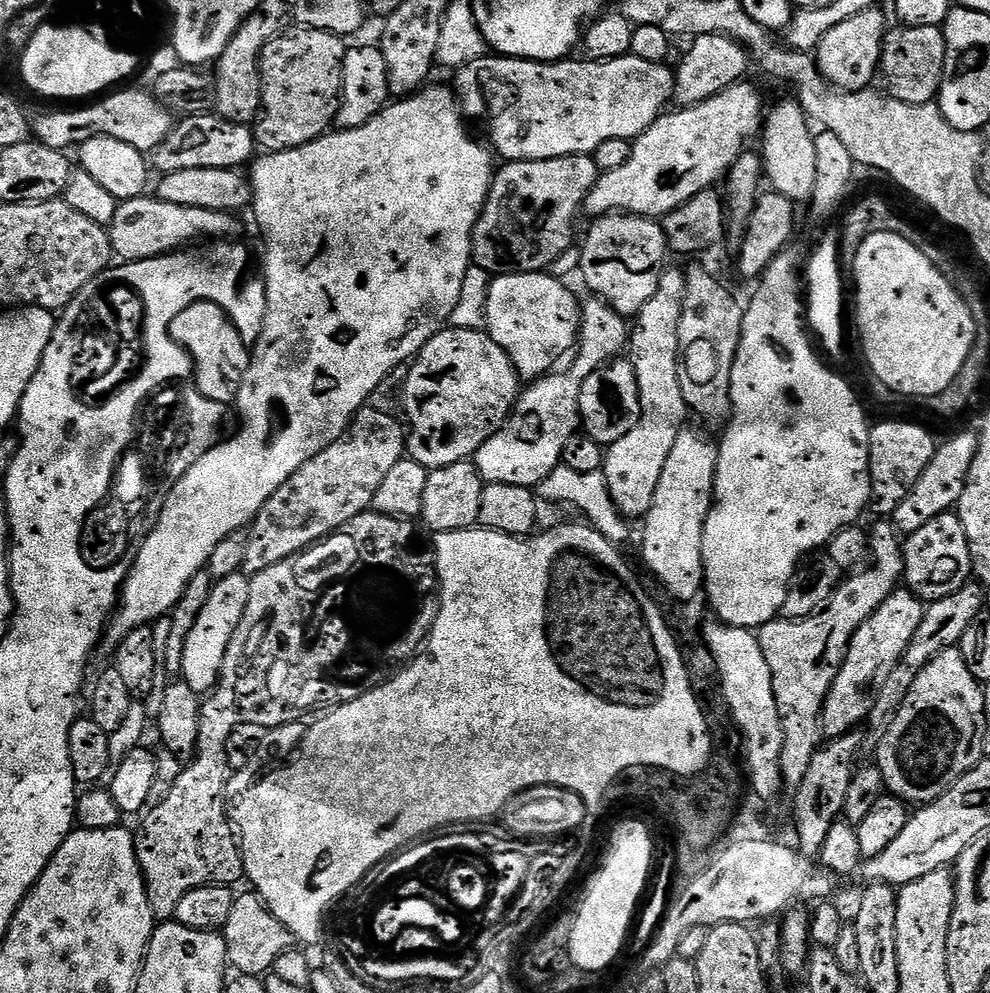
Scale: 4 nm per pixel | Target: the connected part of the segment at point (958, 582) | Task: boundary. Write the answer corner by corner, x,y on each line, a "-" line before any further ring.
955,511
943,512
938,518
930,518
922,530
907,533
903,541
903,583
909,592
925,602
947,598
958,593
973,579
972,555
966,530

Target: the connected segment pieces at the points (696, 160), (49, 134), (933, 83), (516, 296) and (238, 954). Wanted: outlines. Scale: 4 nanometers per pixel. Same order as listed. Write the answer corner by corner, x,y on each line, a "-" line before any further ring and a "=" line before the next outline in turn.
749,82
732,84
717,96
711,96
706,102
696,104
692,108
680,108
676,112
656,119
655,123
637,136
632,144
632,153
625,165
618,170
603,173
597,180
590,194
584,199
583,211
589,212
589,217
606,216
609,214
631,214
662,218
667,212
673,212
678,206
690,202
694,194
709,191
716,183
723,181
734,162
743,156
752,139
761,135
766,123
766,104
764,96
=
123,88
95,102
73,107
76,108
73,112
48,112
45,116
38,117
34,120
34,132
35,135
36,132
40,135
37,136
39,143
46,147
69,150
68,148
75,149
86,143
90,138
109,136
118,138
118,142
127,142
139,152
155,153
156,149
161,148
172,133
173,113
165,108
151,91
143,92
140,88
=
896,26
893,32
891,29
884,33
879,71
882,73
882,80
884,76
888,83
887,91
893,100
901,100
907,104
933,103
939,97
944,81
945,62
946,38
943,27
=
547,271
542,272
510,272
500,274
488,288
488,301
484,304
484,316
488,319
486,331
502,350
512,360
516,367
516,373
525,381
538,380
542,376
549,375
557,367
556,364
564,355
571,353
577,347
580,339
580,318
582,304
576,296
567,288
563,279
557,278
=
252,890
237,895
222,935
227,943
229,965
237,973
246,976
263,977
271,973
275,969
272,967
275,966
276,959
294,944
294,937
288,927
274,918
274,914

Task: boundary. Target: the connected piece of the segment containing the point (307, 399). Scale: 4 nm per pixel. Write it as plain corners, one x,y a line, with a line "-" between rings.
425,87
407,98
389,103
383,112
379,112
361,128
329,131
320,139
304,144
301,148
287,148
285,152
268,152
264,157
261,155
251,165
253,168
252,174
250,173
252,186
250,208
251,211
256,211
256,220
264,231
262,275
267,288
267,302
264,329
251,349
249,368
246,370
240,393
237,394
234,403
235,410
240,411
240,425
229,440
221,439
219,443
209,448
200,457
199,462
176,483
174,492
168,495
168,501
158,522
152,527
152,533
140,545
140,551
136,553
136,562
123,582
118,607
110,620
110,636
112,632
113,641
119,642
136,628
151,625
161,616
169,615
182,598
183,591
186,590
191,579
199,572
205,571
210,554
214,554
214,546
218,546
222,538
247,529
255,521
262,506
266,506
274,490
282,486
282,482
286,482
299,468
306,466
310,458
322,454
326,446
334,443
347,430
352,417
367,405
375,387
400,364
408,364
415,358
424,349
430,337
435,336
451,321
448,319
460,304
460,295
464,292
464,279
467,278
468,268
470,269
472,264
472,231
492,185
494,156
487,147
484,149
478,141
472,140
471,134
464,129
466,116
453,89
432,87

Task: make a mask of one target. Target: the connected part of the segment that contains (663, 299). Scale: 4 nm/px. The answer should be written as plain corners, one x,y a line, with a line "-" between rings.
669,267
658,282
658,290
654,290
654,298
636,313
630,328
630,359
638,378
640,417
626,438
618,438
618,442
607,445
602,469
610,498
626,518
647,516
654,502
654,490
658,490
658,478
662,478
662,466
666,466
666,458
670,458
674,444
685,431
684,419
690,416
686,398
682,398
678,338
685,290
685,273

